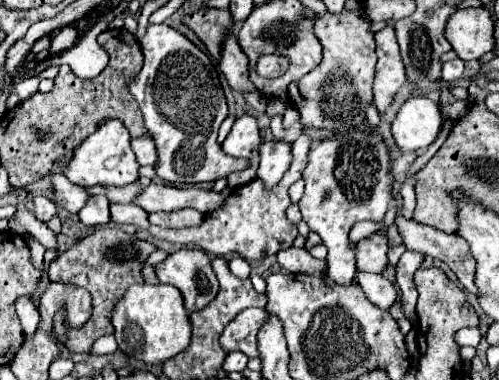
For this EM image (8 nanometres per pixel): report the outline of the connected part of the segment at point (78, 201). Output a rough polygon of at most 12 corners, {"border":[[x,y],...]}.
{"border":[[52,176],[54,202],[78,212],[90,200],[86,188]]}

